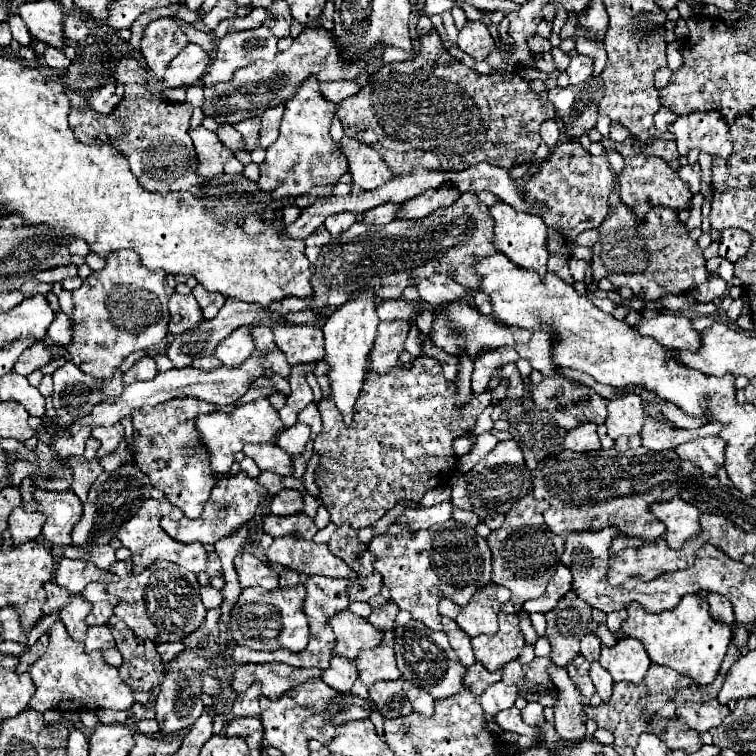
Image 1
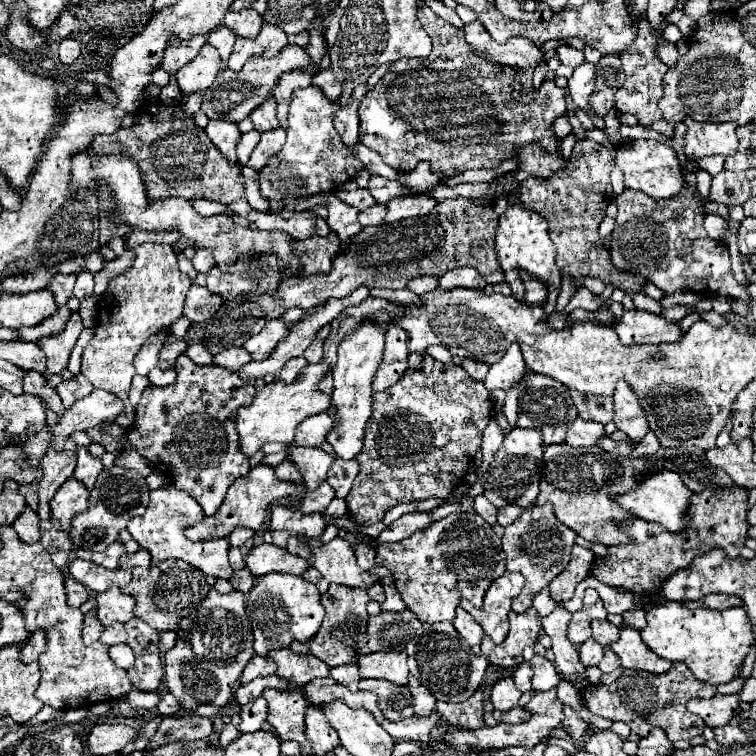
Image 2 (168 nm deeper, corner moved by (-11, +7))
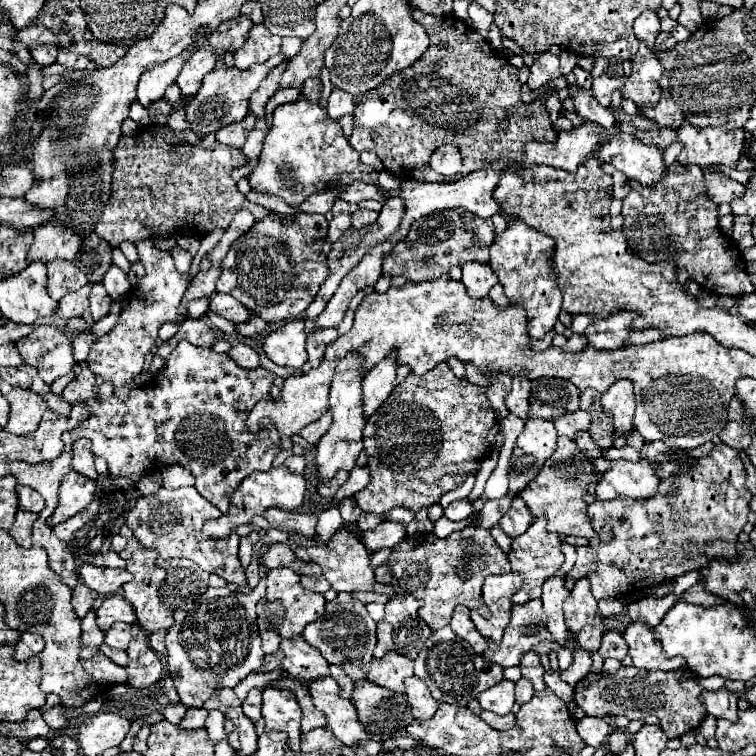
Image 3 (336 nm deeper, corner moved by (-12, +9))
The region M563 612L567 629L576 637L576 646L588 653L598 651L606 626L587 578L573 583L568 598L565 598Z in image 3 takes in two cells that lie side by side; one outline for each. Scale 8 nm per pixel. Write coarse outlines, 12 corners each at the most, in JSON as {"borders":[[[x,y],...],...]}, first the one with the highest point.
{"borders":[[[589,580],[573,583],[563,604],[565,624],[577,635],[604,625]],[[584,626],[576,646],[588,653],[600,649],[606,626]]]}

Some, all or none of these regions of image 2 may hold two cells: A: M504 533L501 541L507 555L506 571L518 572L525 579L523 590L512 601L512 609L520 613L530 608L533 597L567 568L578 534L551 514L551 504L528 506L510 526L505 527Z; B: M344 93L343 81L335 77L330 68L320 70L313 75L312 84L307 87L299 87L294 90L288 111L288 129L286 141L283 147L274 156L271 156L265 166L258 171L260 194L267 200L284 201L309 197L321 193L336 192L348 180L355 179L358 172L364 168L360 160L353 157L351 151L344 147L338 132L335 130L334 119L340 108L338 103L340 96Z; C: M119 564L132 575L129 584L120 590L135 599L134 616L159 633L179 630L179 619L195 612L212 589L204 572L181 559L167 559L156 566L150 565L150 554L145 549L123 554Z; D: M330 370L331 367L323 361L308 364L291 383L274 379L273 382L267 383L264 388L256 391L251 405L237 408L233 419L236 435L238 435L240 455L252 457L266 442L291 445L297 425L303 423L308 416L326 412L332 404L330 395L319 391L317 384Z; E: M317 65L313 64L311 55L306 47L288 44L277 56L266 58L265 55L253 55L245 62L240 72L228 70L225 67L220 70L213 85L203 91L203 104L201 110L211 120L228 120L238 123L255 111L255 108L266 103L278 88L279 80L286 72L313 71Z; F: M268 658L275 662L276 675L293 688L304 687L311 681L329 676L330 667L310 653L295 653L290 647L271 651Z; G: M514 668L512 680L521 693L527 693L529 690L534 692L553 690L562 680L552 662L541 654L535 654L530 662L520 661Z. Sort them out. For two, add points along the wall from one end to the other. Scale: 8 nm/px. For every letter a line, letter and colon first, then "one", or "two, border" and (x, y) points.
A: one
B: two, border (312, 84), (316, 85), (329, 99), (337, 102)
C: one
D: one
E: one
F: one
G: two, border (529, 662), (528, 664), (532, 670), (532, 689)

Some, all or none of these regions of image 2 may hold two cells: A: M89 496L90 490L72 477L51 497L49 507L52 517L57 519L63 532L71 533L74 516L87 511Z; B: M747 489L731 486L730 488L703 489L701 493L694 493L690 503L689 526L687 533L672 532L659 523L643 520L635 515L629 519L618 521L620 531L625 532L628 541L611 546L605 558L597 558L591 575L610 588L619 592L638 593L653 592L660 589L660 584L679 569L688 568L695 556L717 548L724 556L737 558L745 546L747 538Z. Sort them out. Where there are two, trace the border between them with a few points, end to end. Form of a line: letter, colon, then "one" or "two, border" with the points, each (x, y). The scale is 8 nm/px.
A: one
B: one

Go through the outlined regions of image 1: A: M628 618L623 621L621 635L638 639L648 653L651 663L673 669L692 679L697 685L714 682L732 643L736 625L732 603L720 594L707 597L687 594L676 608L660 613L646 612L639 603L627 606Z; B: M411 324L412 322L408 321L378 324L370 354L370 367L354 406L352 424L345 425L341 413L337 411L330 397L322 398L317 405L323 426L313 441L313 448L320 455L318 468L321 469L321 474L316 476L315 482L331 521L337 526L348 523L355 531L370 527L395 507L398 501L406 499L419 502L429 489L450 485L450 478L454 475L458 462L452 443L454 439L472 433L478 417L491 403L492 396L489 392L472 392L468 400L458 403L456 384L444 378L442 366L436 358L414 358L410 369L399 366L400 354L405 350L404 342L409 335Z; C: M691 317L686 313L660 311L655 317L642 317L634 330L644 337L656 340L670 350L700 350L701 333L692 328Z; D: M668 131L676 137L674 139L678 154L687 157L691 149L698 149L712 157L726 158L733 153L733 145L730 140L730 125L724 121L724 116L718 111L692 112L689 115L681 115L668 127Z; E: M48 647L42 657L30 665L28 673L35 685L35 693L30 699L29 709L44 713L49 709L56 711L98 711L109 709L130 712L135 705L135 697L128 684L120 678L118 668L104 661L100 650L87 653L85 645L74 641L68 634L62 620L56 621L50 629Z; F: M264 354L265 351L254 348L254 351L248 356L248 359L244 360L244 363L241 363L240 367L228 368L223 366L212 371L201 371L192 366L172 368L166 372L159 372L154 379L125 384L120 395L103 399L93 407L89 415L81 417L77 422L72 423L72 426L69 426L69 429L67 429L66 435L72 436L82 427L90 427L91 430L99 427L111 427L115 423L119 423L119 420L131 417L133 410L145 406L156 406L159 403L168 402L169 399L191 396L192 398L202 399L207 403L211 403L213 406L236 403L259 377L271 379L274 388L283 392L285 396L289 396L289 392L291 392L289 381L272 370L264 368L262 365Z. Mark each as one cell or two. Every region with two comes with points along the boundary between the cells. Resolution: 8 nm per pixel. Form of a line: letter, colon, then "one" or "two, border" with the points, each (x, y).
A: two, border (706, 597), (709, 614), (714, 619), (733, 626)
B: two, border (398, 367), (392, 368), (383, 374), (369, 370)
C: one
D: one
E: one
F: one

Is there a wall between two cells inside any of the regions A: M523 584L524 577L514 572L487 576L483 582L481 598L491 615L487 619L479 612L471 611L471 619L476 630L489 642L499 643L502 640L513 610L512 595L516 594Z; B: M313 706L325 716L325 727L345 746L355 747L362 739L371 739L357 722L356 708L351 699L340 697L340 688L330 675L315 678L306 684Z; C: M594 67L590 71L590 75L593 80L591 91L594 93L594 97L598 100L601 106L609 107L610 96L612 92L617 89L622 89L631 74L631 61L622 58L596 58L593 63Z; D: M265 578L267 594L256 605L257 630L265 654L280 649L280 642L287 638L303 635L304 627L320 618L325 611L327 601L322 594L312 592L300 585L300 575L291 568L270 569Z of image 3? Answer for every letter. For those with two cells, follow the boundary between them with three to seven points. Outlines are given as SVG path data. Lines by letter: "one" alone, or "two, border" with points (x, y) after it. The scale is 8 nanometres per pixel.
A: one
B: one
C: one
D: one

